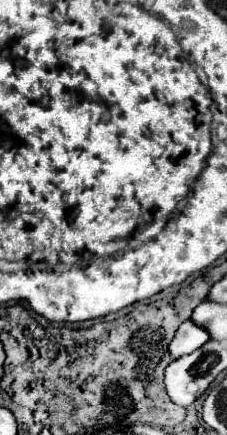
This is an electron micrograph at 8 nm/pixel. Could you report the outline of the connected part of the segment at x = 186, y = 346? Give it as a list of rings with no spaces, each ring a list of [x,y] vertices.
[[[185,321],[185,323],[177,329],[173,341],[169,343],[169,355],[171,355],[171,359],[175,361],[175,359],[179,359],[179,357],[183,357],[183,355],[189,355],[191,351],[199,349],[199,347],[201,347],[203,343],[207,343],[207,341],[209,341],[209,337],[207,337],[207,333],[205,333],[201,327]]]

